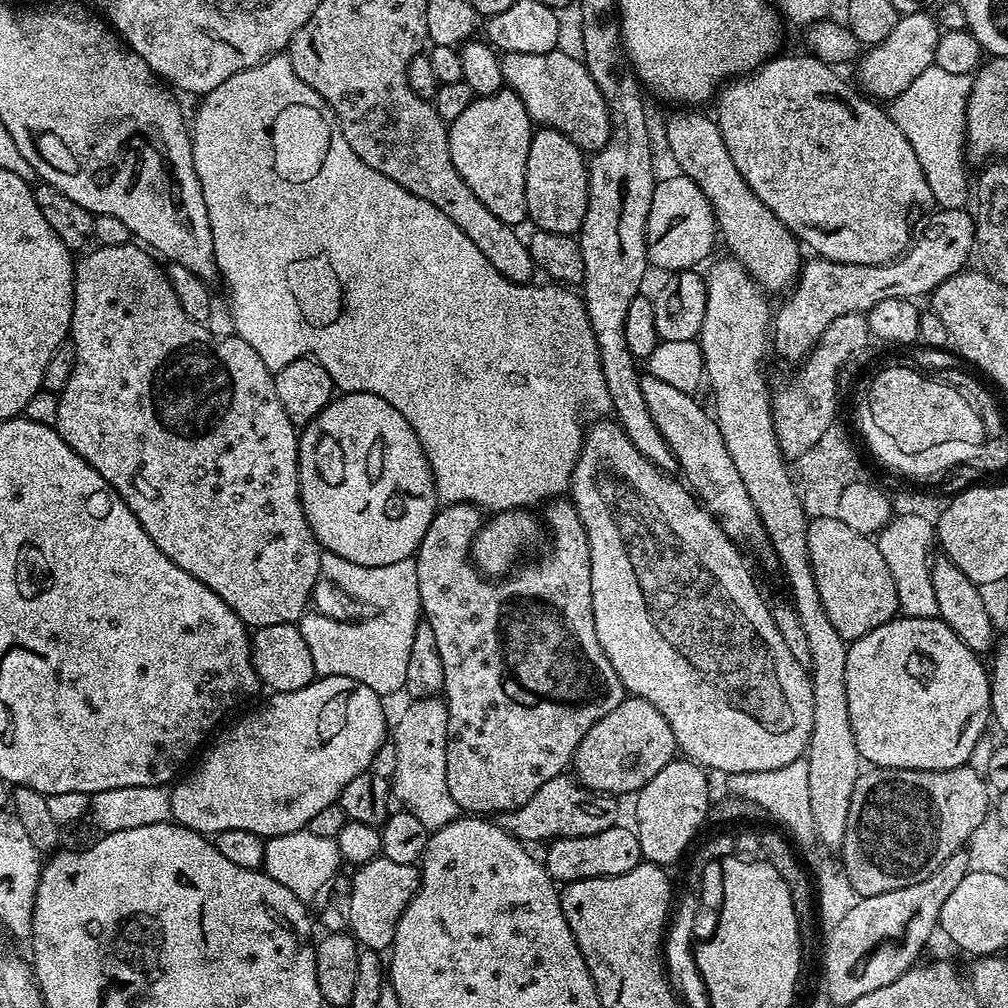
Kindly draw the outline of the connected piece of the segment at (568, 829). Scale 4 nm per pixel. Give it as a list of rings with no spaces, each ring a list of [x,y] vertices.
[[[561,774],[550,778],[550,782],[542,782],[530,798],[522,806],[509,812],[499,813],[498,823],[506,829],[515,840],[531,842],[544,840],[551,842],[560,837],[578,838],[590,834],[602,834],[602,830],[617,827],[620,816],[620,804],[615,795],[606,792],[595,792],[585,784],[568,774]]]

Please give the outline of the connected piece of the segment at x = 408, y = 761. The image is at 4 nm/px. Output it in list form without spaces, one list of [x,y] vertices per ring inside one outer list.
[[[417,697],[400,716],[398,722],[393,723],[390,734],[394,740],[394,768],[390,771],[390,787],[393,797],[402,802],[401,807],[414,815],[422,826],[429,832],[446,826],[450,821],[461,815],[461,808],[451,797],[449,787],[446,786],[446,738],[448,737],[449,714],[448,707],[441,697]]]

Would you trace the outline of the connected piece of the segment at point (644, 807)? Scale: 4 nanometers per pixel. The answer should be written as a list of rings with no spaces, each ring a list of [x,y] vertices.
[[[674,758],[646,786],[641,788],[636,800],[636,824],[634,831],[640,843],[640,855],[649,864],[669,866],[688,848],[688,843],[696,836],[696,831],[703,826],[704,820],[710,816],[710,799],[708,800],[708,776],[709,773],[699,764],[693,764],[687,758]]]

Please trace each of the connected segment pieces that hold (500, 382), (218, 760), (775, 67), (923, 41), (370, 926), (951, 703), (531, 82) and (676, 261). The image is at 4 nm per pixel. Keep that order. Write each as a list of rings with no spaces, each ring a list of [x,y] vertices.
[[[287,54],[270,56],[258,66],[247,68],[230,78],[226,78],[226,82],[222,82],[222,86],[214,86],[214,90],[207,92],[201,100],[204,101],[201,102],[200,109],[196,112],[196,121],[193,119],[190,124],[194,170],[198,174],[198,182],[202,186],[202,198],[206,198],[206,210],[210,214],[210,230],[214,234],[216,267],[219,275],[221,277],[224,275],[224,280],[228,283],[228,296],[232,299],[232,324],[236,327],[233,328],[235,335],[245,340],[256,351],[258,358],[262,358],[262,362],[266,362],[268,368],[279,370],[282,366],[290,366],[290,362],[311,357],[323,366],[326,374],[330,374],[333,385],[341,393],[365,392],[366,394],[378,394],[378,398],[386,398],[386,402],[390,402],[390,406],[394,406],[394,410],[398,410],[398,414],[402,414],[402,418],[406,418],[406,422],[410,422],[414,434],[418,434],[418,442],[422,442],[422,450],[428,455],[428,461],[432,467],[432,477],[436,483],[436,499],[445,505],[474,504],[481,510],[489,508],[487,511],[495,514],[511,508],[528,508],[536,506],[532,504],[538,503],[537,505],[539,505],[541,502],[563,497],[569,491],[572,483],[572,471],[580,457],[580,449],[584,446],[586,424],[585,421],[580,421],[584,416],[584,408],[588,412],[600,412],[596,414],[612,412],[610,390],[606,390],[606,378],[602,376],[600,356],[596,352],[596,339],[592,336],[591,326],[588,325],[588,315],[584,309],[583,299],[577,293],[576,296],[572,293],[575,291],[565,291],[560,286],[532,288],[531,283],[516,284],[513,280],[508,280],[501,272],[494,270],[494,266],[490,266],[486,254],[482,254],[482,250],[478,250],[478,246],[474,246],[474,242],[470,242],[470,238],[466,238],[466,234],[462,234],[462,230],[458,230],[458,226],[454,226],[454,222],[450,222],[450,218],[446,218],[446,214],[442,214],[442,210],[438,210],[438,206],[410,194],[405,188],[398,186],[398,182],[386,178],[386,174],[378,174],[378,170],[366,166],[366,162],[362,162],[362,158],[358,158],[358,154],[354,154],[354,150],[350,150],[350,142],[346,142],[346,138],[340,133],[340,127],[336,125],[332,113],[328,111],[328,103],[317,92],[310,90],[310,86],[306,86],[306,82],[302,82],[302,78],[298,78],[298,74],[294,74],[294,66]]]
[[[321,676],[311,680],[302,690],[278,692],[269,695],[269,697],[269,700],[257,712],[242,717],[229,732],[222,733],[212,745],[209,743],[203,749],[203,752],[205,751],[204,757],[200,761],[198,761],[199,759],[195,761],[195,764],[197,763],[196,769],[185,780],[180,778],[175,781],[174,787],[176,789],[173,787],[170,792],[172,798],[171,819],[175,823],[201,834],[215,834],[222,830],[250,830],[265,838],[307,829],[310,818],[314,818],[314,814],[318,814],[318,810],[323,810],[324,807],[339,801],[340,794],[346,786],[346,782],[350,782],[350,778],[358,778],[358,774],[367,772],[373,767],[372,759],[379,754],[380,747],[384,744],[384,738],[386,742],[386,737],[390,732],[390,720],[384,717],[385,701],[377,692],[370,690],[370,686],[362,686],[362,682],[354,682],[354,678]]]
[[[803,54],[804,56],[777,55],[760,65],[755,72],[725,83],[719,89],[715,97],[716,112],[714,119],[720,128],[722,142],[726,142],[726,150],[730,150],[730,158],[734,158],[734,166],[738,166],[738,174],[746,178],[750,190],[758,194],[758,198],[767,208],[781,220],[792,235],[800,241],[801,245],[813,248],[815,255],[821,260],[833,260],[834,262],[854,262],[855,264],[885,264],[896,259],[910,243],[910,228],[908,223],[912,220],[912,211],[923,204],[933,203],[930,194],[930,186],[926,182],[926,174],[922,174],[922,166],[918,162],[918,154],[906,142],[906,134],[898,130],[898,126],[892,121],[891,115],[884,112],[875,99],[869,98],[863,91],[851,88],[833,65],[822,62],[816,56]]]
[[[931,11],[901,15],[894,30],[890,30],[890,35],[880,44],[871,45],[859,57],[861,84],[859,87],[877,101],[891,102],[895,96],[902,94],[902,90],[906,90],[906,86],[910,86],[910,82],[914,82],[918,74],[922,74],[922,70],[935,65],[934,50],[938,50],[941,31]]]
[[[382,854],[359,865],[348,885],[348,928],[357,945],[383,953],[391,949],[398,918],[420,889],[420,868],[416,864],[390,862]]]
[[[901,615],[895,620],[886,622],[870,634],[862,638],[851,641],[848,644],[846,654],[846,698],[848,699],[848,709],[850,710],[850,730],[854,730],[854,742],[860,755],[861,761],[878,768],[909,768],[910,770],[950,770],[951,768],[963,768],[969,763],[972,751],[976,748],[976,743],[984,736],[984,731],[990,724],[990,713],[992,710],[992,685],[990,683],[990,672],[987,667],[980,665],[981,657],[950,630],[944,621],[937,618],[914,618],[913,616]]]
[[[557,50],[546,54],[510,54],[500,56],[504,83],[522,98],[533,125],[558,130],[585,154],[594,154],[612,133],[610,114],[594,78],[590,78],[583,59]]]
[[[675,175],[668,176],[665,180],[664,177],[657,179],[646,230],[649,265],[666,270],[669,274],[686,272],[700,266],[696,264],[703,265],[713,255],[712,247],[718,244],[716,215],[712,203],[689,176]]]

